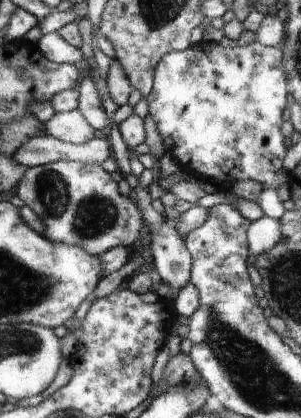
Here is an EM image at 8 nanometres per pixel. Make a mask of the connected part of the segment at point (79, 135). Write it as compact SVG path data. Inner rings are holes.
M78 107L71 111L54 113L54 116L44 123L44 128L48 135L75 145L93 139L95 131Z

